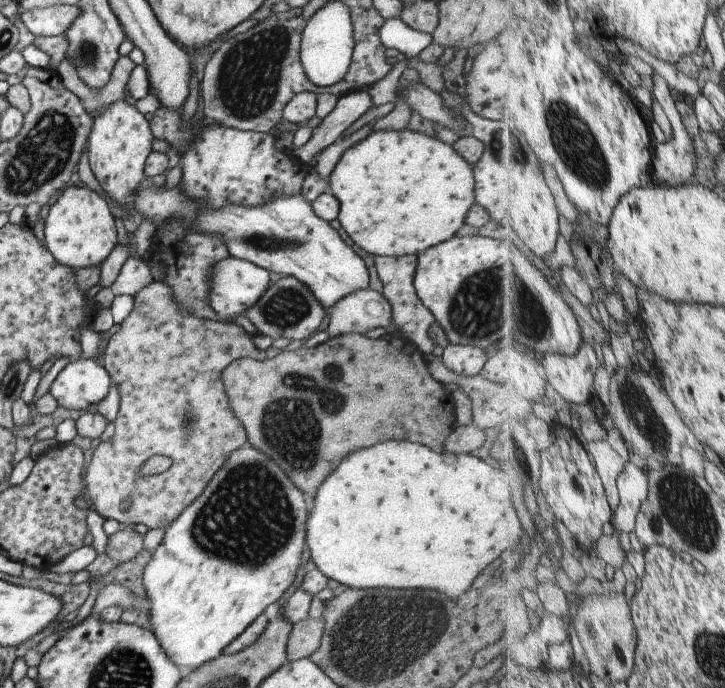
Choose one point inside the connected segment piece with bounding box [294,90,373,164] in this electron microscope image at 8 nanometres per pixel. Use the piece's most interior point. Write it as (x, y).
(349, 107)

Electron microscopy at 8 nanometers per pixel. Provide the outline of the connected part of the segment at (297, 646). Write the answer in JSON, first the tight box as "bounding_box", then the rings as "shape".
{"bounding_box":[287,617,324,662],"shape":[[[308,617],[294,624],[287,640],[287,660],[292,662],[309,657],[320,646],[324,627],[323,617]]]}

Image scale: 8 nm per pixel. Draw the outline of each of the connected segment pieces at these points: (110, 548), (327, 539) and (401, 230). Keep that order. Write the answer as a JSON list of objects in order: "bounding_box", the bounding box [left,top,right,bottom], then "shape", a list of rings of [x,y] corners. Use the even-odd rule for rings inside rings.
[{"bounding_box":[106,526,143,563],"shape":[[[121,526],[121,528],[109,534],[106,542],[106,554],[116,563],[131,561],[142,549],[143,536],[138,534],[133,527]]]},{"bounding_box":[305,439,528,598],"shape":[[[404,439],[384,441],[368,446],[366,450],[360,450],[356,454],[348,456],[330,474],[330,478],[317,489],[316,508],[307,518],[305,526],[305,542],[310,548],[311,560],[324,576],[332,578],[332,580],[336,580],[350,589],[364,590],[382,588],[382,586],[388,586],[388,588],[422,588],[422,590],[426,588],[426,590],[436,590],[440,594],[446,594],[450,598],[458,598],[472,586],[476,576],[486,573],[504,573],[508,564],[515,562],[526,546],[525,538],[528,532],[522,524],[520,516],[518,516],[516,498],[514,498],[516,490],[518,490],[518,482],[516,482],[516,478],[502,478],[502,476],[506,476],[506,472],[502,474],[498,468],[494,468],[494,465],[486,464],[486,462],[482,462],[482,460],[469,454],[455,455],[446,450],[437,453],[426,445],[412,443]]]},{"bounding_box":[328,129,475,257],"shape":[[[381,129],[372,131],[343,152],[329,176],[328,191],[339,200],[337,218],[341,227],[364,253],[376,257],[418,256],[426,248],[455,235],[468,206],[475,202],[475,178],[470,163],[451,144],[418,130]]]}]

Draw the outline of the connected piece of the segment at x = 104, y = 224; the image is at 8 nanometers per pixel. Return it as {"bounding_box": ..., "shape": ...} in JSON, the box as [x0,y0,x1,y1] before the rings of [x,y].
{"bounding_box":[45,185,118,270],"shape":[[[86,185],[67,187],[50,207],[45,218],[45,245],[58,262],[74,270],[100,266],[118,243],[114,219],[108,202],[98,192]]]}

